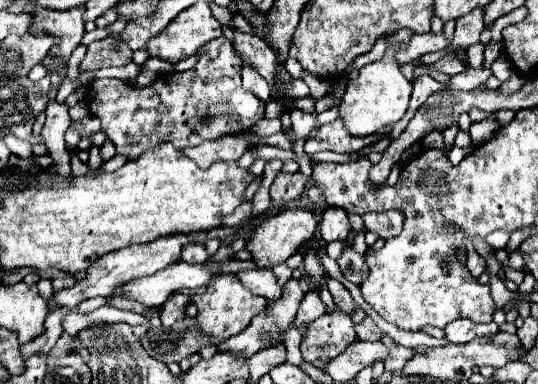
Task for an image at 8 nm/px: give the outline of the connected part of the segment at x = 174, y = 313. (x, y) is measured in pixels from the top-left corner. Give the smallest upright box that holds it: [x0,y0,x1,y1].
[160,293,190,327]

